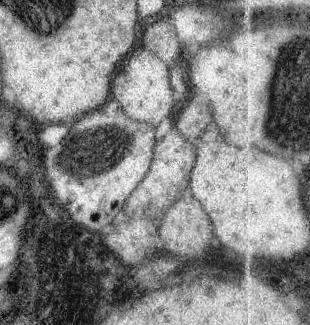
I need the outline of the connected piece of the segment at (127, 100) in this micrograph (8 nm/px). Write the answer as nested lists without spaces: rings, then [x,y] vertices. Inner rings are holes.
[[[140,46],[134,48],[119,62],[111,83],[111,99],[118,101],[120,110],[128,118],[156,127],[169,116],[174,104],[169,69],[153,52]]]

